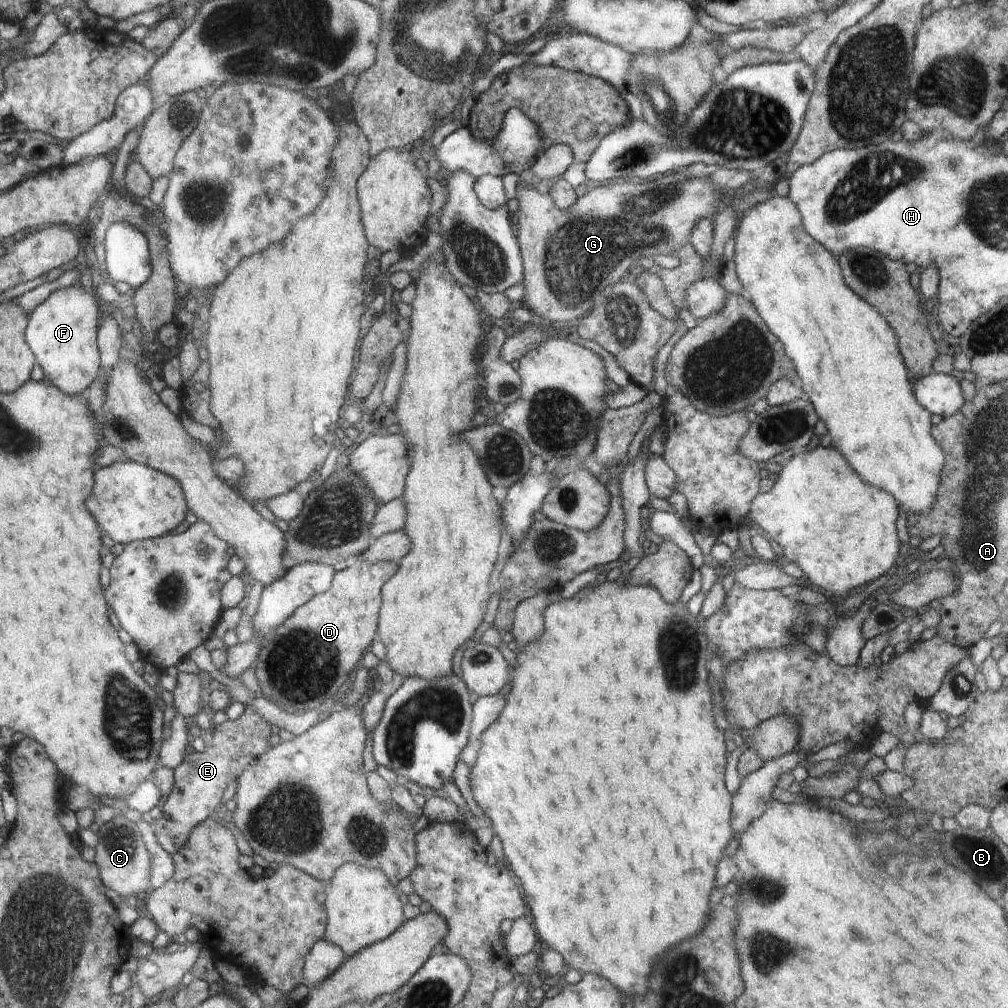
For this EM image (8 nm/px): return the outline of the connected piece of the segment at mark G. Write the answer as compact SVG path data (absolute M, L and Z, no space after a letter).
M684 169L679 171L666 173L654 178L654 182L646 181L638 177L630 177L625 179L614 180L610 185L602 185L588 189L585 195L577 198L577 201L566 210L562 210L556 206L553 198L548 194L548 190L544 187L533 187L529 184L523 184L517 187L517 195L519 202L518 226L519 226L519 243L523 252L525 266L525 299L523 304L532 312L538 314L544 319L544 323L562 325L564 322L570 322L574 318L584 318L590 311L596 310L598 301L601 300L607 290L618 281L628 278L628 272L631 264L640 257L654 257L659 254L674 254L675 250L682 248L684 243L688 242L691 236L692 227L696 221L702 217L712 217L716 212L721 200L728 195L722 191L717 191L714 185L710 183L706 177L690 179L687 178Z

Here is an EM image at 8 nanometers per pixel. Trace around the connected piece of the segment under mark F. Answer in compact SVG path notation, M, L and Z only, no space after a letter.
M80 281L52 292L44 302L37 305L31 314L31 320L27 328L27 343L35 354L37 361L42 366L45 376L48 376L60 390L67 395L80 395L99 376L102 362L98 347L98 318L100 318L100 308L96 298L88 292L88 288L80 286Z

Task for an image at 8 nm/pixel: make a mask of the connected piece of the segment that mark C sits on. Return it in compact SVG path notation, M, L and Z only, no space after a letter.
M116 813L109 822L99 826L95 847L95 865L100 870L104 886L116 890L123 900L128 896L146 896L151 888L151 856L144 844L137 823Z

